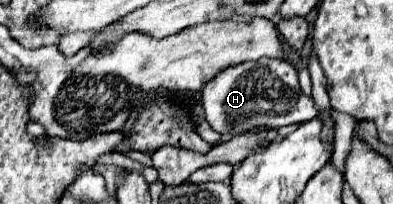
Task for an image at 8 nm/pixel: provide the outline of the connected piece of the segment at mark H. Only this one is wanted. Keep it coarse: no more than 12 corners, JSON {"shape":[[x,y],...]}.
{"shape":[[245,61],[203,87],[221,135],[311,121],[295,67]]}

